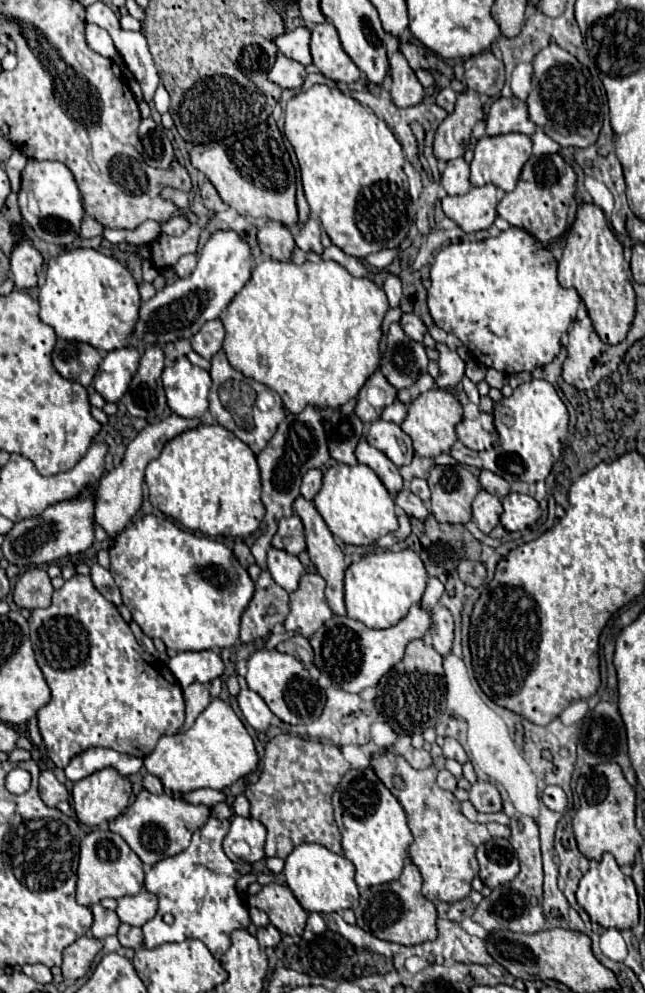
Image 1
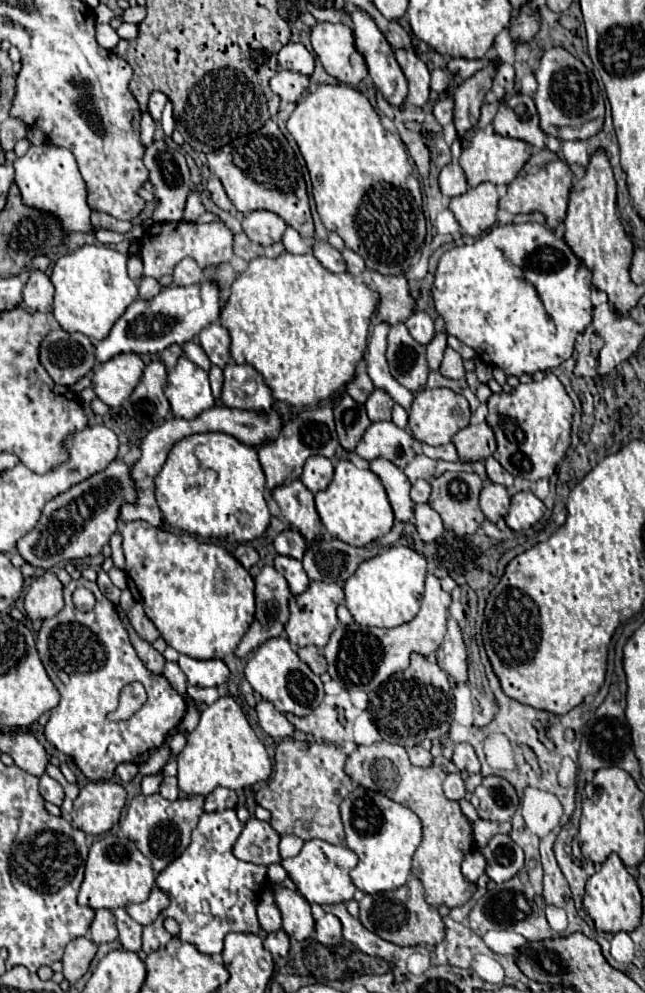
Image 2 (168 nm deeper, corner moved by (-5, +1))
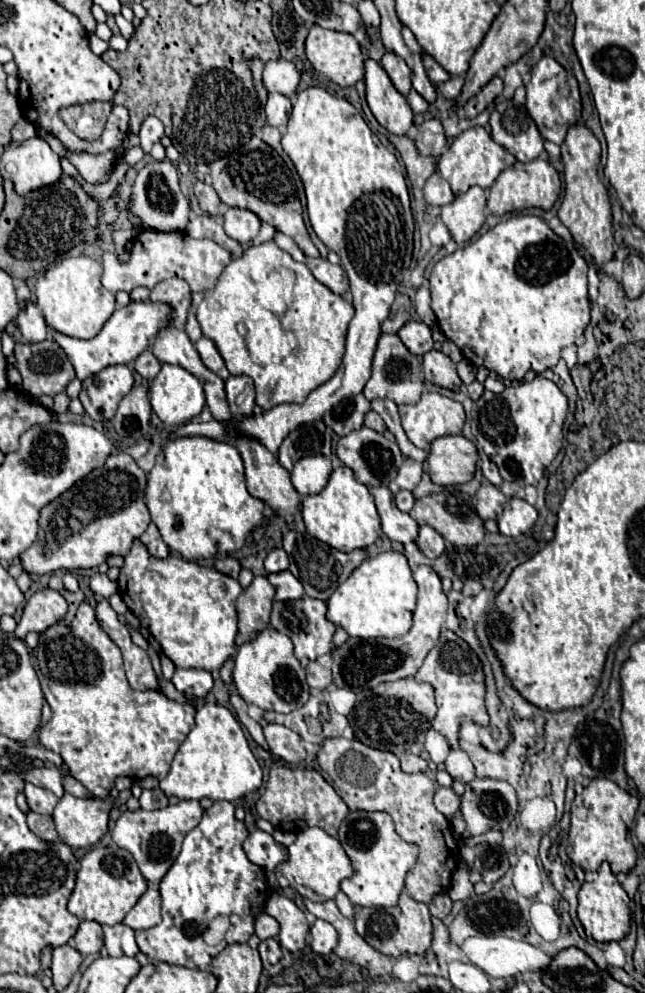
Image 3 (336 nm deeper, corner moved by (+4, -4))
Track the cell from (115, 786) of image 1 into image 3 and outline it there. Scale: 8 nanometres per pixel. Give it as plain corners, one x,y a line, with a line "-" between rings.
63,794
53,810
55,830
69,848
91,848
107,832
109,810
109,800
81,800
71,794

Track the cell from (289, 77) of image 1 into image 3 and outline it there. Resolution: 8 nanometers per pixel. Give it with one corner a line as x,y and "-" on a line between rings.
271,92
269,100
267,100
267,106
265,106
267,124
269,126
277,126
277,128
287,126
289,112
291,112
291,100
287,96
283,96
283,94

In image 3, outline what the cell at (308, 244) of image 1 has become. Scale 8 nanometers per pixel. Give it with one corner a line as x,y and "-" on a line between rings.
319,260
315,270
313,270
313,276
325,284
331,292
339,294
339,296
345,296
347,290
349,290
349,280
347,280
347,274
341,266
335,266
331,264
329,260

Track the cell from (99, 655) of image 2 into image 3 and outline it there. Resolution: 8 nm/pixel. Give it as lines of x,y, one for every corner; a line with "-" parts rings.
87,602
79,606
71,626
59,622
41,632
39,646
33,650
33,664
45,700
53,710
53,718
39,730
39,742
47,750
57,752
69,766
69,772
83,786
87,786
95,798
107,798
119,776
127,776
133,780
141,780
145,776
155,776
157,780
163,780
167,776
177,748
181,746
189,730
195,726
195,706
189,700
169,700
159,690
131,690
125,678
121,650
103,632
95,618
95,610

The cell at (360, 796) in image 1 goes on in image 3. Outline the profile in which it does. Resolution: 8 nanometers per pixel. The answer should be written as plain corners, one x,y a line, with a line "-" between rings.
351,812
339,826
339,842
353,864
353,876
341,882
341,890
347,894
353,906
397,906
399,894
405,886
405,876
411,872
417,860
419,848
405,842
397,832
391,816
387,812

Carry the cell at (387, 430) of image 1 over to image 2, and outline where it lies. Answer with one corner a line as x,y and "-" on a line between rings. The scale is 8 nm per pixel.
378,421
366,429
362,441
356,445
356,453
368,461
384,457
404,469
416,457
414,437
392,421

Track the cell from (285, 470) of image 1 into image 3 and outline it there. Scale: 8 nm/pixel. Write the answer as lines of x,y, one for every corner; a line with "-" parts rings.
321,420
301,424
283,440
279,450
279,464
291,470
299,458
313,454
331,456
331,436

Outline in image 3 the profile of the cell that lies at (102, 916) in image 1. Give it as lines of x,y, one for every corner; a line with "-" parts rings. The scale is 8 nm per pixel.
79,922
77,934
73,936
75,948
87,956
87,954
97,954
103,948
103,930
101,924
97,922

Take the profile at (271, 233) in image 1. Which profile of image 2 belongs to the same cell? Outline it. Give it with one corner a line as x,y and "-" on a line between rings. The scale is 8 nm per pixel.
252,211
244,217
242,221
244,233
254,241
260,243
264,247
268,247
270,243
278,243
284,237
286,231
286,223
282,217
278,217
276,213
270,211

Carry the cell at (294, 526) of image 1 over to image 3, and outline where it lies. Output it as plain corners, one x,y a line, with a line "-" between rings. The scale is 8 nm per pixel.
275,548
269,556
267,556
267,560
265,560
265,570
269,572
269,574
273,574
273,572
283,572
283,570
287,570
289,568
289,560
287,560
287,556
285,556
285,552
281,550
281,548

